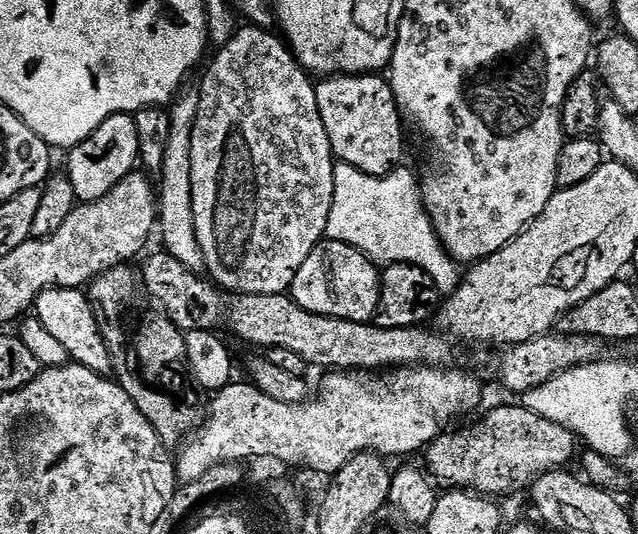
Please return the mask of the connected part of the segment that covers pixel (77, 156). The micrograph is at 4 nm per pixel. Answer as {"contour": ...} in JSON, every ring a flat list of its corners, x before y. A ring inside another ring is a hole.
{"contour":[[132,114,112,115,91,133,77,147,68,152,69,168,67,174,78,200,81,203,99,201,99,197,107,197,123,177,132,175,141,157,141,142,137,120]]}

